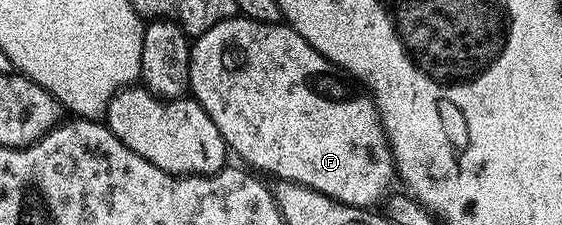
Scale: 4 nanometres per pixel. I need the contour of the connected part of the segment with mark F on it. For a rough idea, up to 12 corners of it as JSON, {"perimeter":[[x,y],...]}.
{"perimeter":[[290,25],[191,44],[248,168],[364,209],[397,179],[374,99]]}

